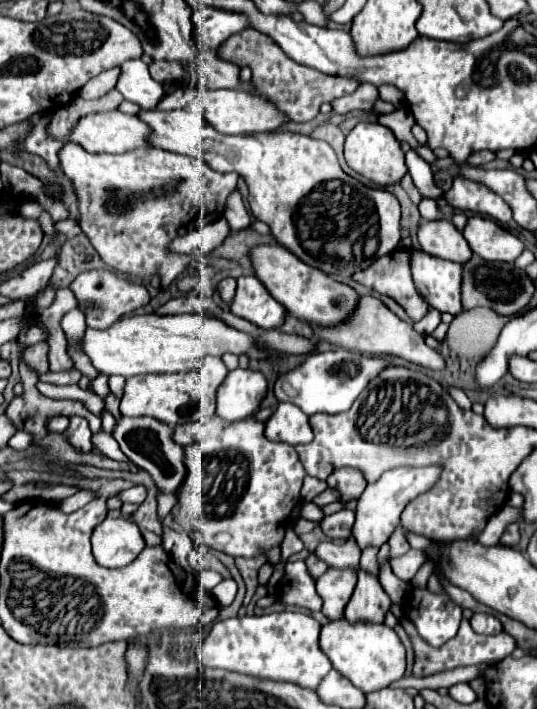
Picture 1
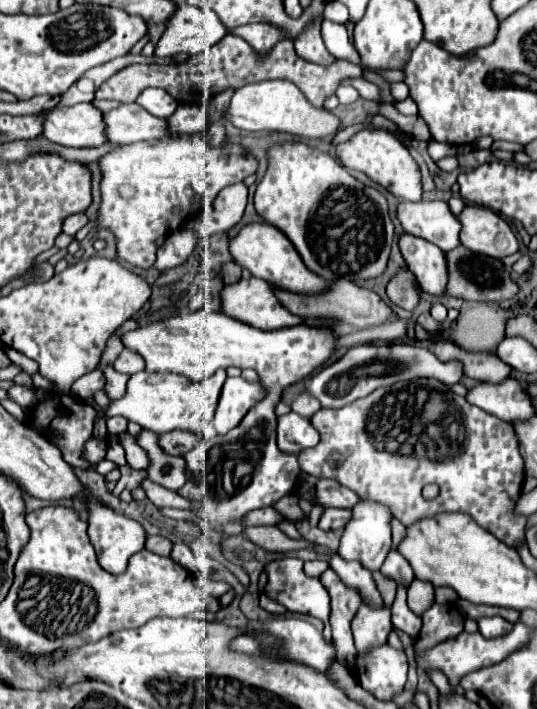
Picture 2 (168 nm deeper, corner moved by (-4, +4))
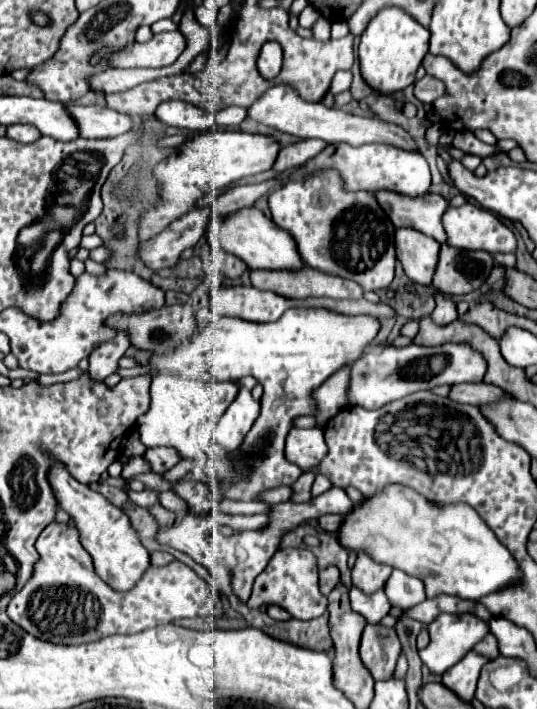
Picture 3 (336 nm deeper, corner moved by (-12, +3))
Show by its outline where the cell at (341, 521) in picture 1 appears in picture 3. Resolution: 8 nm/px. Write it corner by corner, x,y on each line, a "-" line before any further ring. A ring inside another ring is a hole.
328,514
324,518
318,518
318,526
326,532
336,532
342,524
342,516
340,514

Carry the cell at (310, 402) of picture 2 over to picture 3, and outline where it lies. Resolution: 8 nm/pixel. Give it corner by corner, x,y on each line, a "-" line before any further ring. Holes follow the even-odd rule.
344,366
314,390
314,398
318,402
318,426
322,426
330,418
334,418
344,406
348,406
348,370
350,366

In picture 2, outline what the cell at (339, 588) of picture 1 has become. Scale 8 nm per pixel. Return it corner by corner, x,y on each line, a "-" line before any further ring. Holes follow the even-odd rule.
326,569
320,575
320,581
322,581
322,585
326,587
326,591
330,593
330,599
332,599
330,627
332,627
332,641
336,645
336,659
342,665
346,665
348,669
352,669
354,657
356,657
356,647
354,647
354,641
352,641
350,621
356,615
356,609
358,609
362,597
360,597
358,591
344,585
332,569

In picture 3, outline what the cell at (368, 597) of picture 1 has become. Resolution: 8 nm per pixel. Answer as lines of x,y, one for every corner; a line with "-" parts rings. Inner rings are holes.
368,624
362,632
360,658
374,680
388,680
400,656
400,642
394,628

